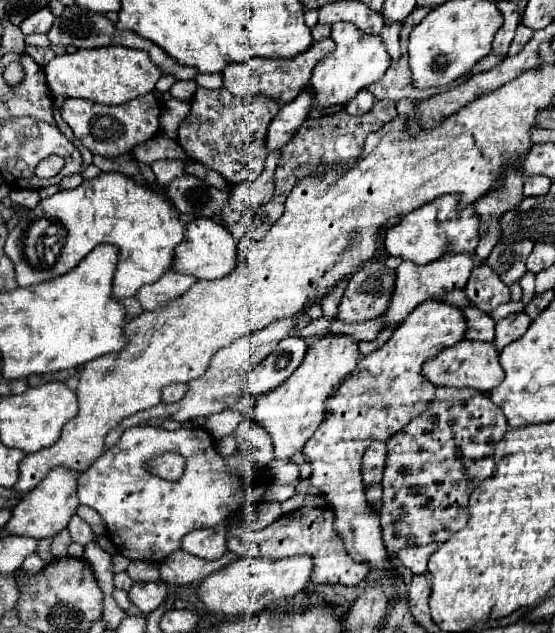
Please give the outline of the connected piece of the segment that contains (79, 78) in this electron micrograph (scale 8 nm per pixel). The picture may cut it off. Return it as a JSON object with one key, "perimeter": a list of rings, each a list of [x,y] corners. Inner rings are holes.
{"perimeter":[[[122,45],[78,49],[72,55],[56,55],[44,67],[44,73],[54,97],[84,97],[104,105],[122,105],[144,93],[150,93],[154,91],[156,81],[162,77],[162,71],[150,61],[146,51],[128,49]]]}

